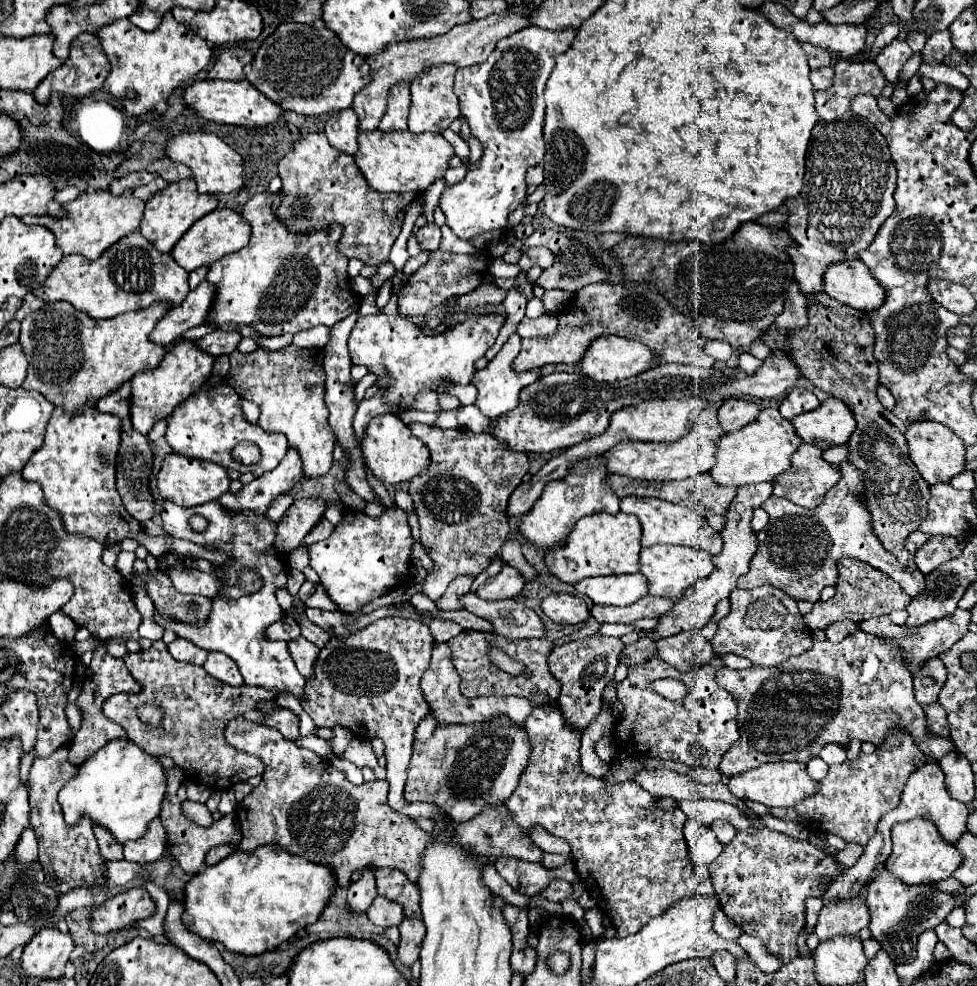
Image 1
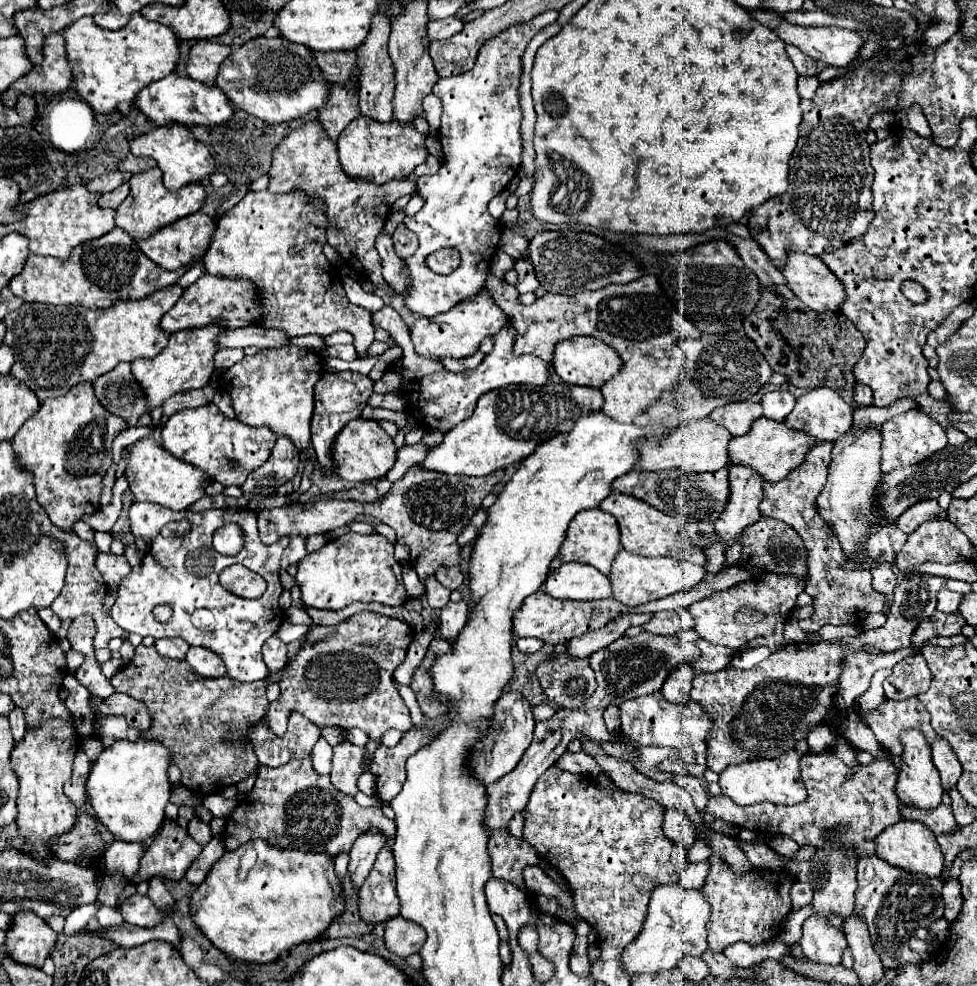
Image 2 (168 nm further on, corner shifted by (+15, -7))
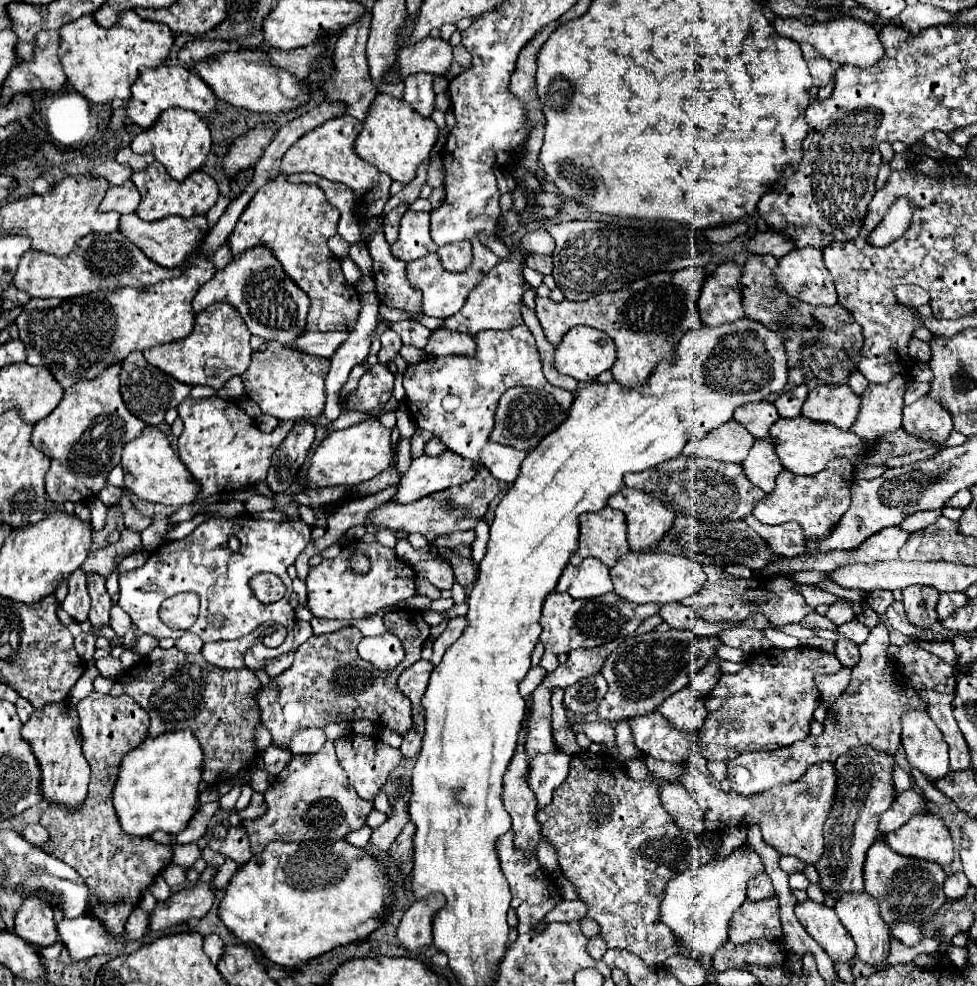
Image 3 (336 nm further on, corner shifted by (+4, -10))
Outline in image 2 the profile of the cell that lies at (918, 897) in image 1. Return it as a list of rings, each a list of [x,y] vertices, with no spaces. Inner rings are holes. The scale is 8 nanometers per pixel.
[[[873,854],[859,860],[857,882],[859,886],[855,892],[855,914],[867,922],[875,952],[883,960],[883,966],[891,968],[907,962],[919,962],[907,940],[915,928],[929,926],[943,916],[941,878],[931,878],[921,872],[905,872]]]

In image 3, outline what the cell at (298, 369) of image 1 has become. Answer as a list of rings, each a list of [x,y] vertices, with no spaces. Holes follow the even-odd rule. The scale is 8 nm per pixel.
[[[272,341],[268,343],[266,351],[256,351],[252,355],[252,363],[240,375],[240,379],[244,383],[244,393],[260,407],[262,413],[280,421],[318,419],[324,415],[324,379],[328,375],[328,367],[330,361],[324,357],[288,351],[288,347],[282,343]]]

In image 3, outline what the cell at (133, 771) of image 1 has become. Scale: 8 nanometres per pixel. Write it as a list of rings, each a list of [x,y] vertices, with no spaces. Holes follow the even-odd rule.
[[[170,731],[156,739],[144,739],[138,747],[128,751],[120,763],[118,781],[112,791],[114,809],[118,815],[118,821],[124,829],[124,833],[134,837],[148,837],[154,831],[164,831],[170,835],[176,835],[184,831],[188,825],[188,819],[194,815],[194,803],[198,801],[198,783],[202,775],[202,749],[192,735],[192,731]]]

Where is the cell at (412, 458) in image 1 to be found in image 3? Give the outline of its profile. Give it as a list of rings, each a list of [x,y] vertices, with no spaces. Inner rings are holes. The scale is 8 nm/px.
[[[364,421],[352,425],[342,431],[330,433],[316,453],[312,455],[312,465],[308,469],[308,489],[328,487],[328,485],[346,485],[354,487],[362,481],[368,481],[382,471],[386,471],[392,463],[392,439],[390,429],[386,429],[380,421]]]

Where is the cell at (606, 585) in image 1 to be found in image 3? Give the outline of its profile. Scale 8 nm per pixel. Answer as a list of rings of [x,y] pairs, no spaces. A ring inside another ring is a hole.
[[[586,557],[580,565],[566,565],[558,585],[556,585],[558,593],[570,593],[570,597],[574,599],[592,599],[592,597],[600,597],[612,591],[612,579],[610,579],[610,571],[608,567],[594,559],[594,557]]]

